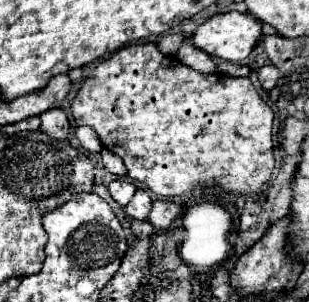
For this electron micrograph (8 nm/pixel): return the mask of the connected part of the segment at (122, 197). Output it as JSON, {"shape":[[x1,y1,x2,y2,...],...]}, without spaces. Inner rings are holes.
{"shape":[[118,178,118,180,108,184,108,192,120,206,126,206,130,202,130,198,134,196,136,186,130,180,126,180,126,178]]}

